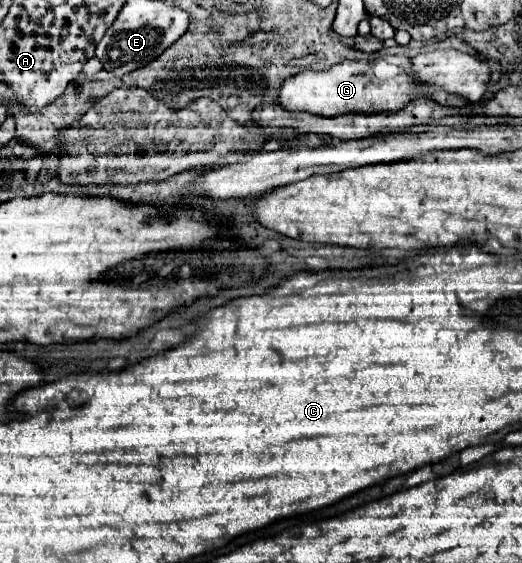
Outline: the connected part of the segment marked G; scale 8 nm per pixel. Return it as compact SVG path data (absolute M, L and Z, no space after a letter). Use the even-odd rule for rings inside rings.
M384 55L370 61L342 61L324 71L302 71L282 81L278 89L278 103L286 111L306 111L314 115L342 115L342 113L378 113L378 111L396 111L402 109L416 97L426 97L436 103L464 107L468 105L466 99L448 97L440 89L420 89L412 81L410 73L410 59L398 55Z

